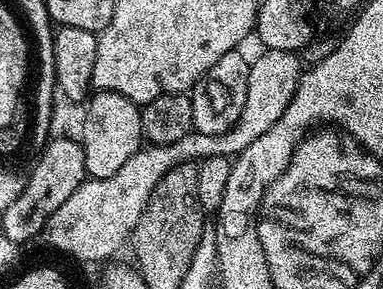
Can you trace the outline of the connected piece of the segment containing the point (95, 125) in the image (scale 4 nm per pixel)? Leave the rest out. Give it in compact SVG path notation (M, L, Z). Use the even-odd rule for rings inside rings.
M107 89L95 92L89 98L86 107L86 118L82 121L82 134L80 134L86 172L93 179L108 179L108 175L116 175L116 171L120 171L120 167L124 167L124 163L128 163L128 159L132 159L132 155L136 155L136 151L143 148L142 110L132 99Z

